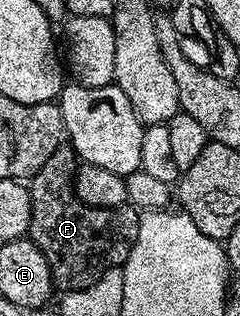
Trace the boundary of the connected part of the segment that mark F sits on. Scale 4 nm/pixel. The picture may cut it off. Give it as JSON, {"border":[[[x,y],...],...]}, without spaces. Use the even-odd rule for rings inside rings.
{"border":[[[62,147],[57,149],[55,155],[51,155],[51,159],[47,159],[47,163],[43,163],[43,167],[39,167],[39,171],[27,181],[31,199],[31,223],[27,236],[35,243],[35,247],[39,247],[39,251],[43,251],[51,267],[54,286],[61,291],[86,289],[100,281],[107,270],[124,266],[135,243],[135,235],[139,235],[141,222],[138,210],[128,204],[121,205],[118,209],[100,209],[81,202],[75,192],[78,164],[78,158],[72,148]]]}

